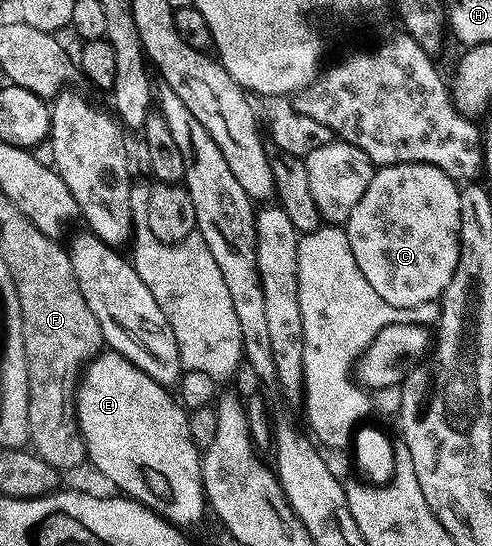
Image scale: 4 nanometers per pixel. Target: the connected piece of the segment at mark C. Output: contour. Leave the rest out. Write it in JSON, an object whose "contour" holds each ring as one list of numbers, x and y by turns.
{"contour":[[388,165,380,168,376,172,375,178,369,185,369,191,365,193,364,199,354,208,353,215,347,221,345,226,349,235,349,243,353,250,353,257,357,265,361,267,361,273,365,279,369,280,369,285,373,287,377,295,385,300,391,307,398,309,416,309,425,303,439,301,445,295,449,283,453,283,453,275,457,275,459,266,459,256,461,247,459,246,459,236,461,235,461,185,460,182,454,181,445,171,441,171,432,165]]}

